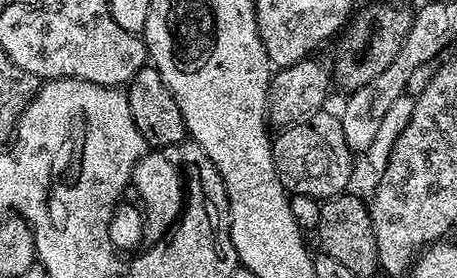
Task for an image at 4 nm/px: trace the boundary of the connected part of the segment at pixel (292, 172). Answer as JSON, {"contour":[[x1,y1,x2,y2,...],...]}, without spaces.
{"contour":[[326,112,309,113,303,121,289,125,277,134,279,137,273,138,274,166,280,175,280,183,286,189,287,194,299,193,300,195,325,199,327,197,339,197,341,193,347,192,351,188,350,176,354,173,356,157,345,143,344,130,339,118,334,113,332,115]]}

